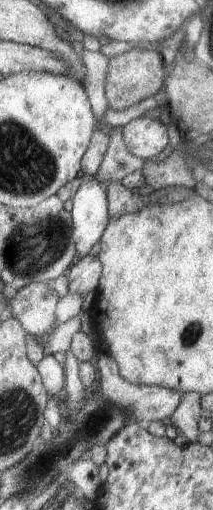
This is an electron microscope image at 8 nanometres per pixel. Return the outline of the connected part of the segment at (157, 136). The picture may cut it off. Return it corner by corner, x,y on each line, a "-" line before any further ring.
143,115
123,126
123,139
130,154
145,162
156,158
168,145
169,134
163,122

